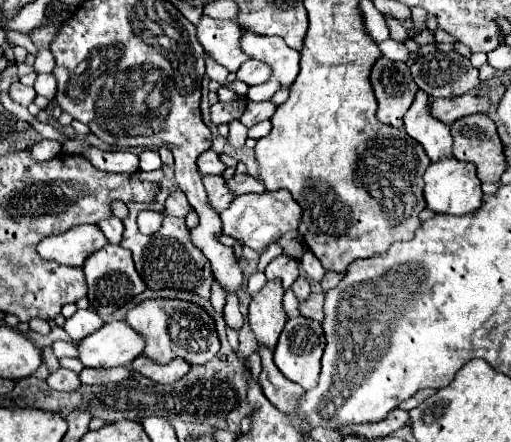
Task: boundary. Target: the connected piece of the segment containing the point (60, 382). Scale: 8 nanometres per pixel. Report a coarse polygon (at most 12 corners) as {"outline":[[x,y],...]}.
{"outline":[[62,369],[46,381],[56,391],[80,387],[78,373]]}

